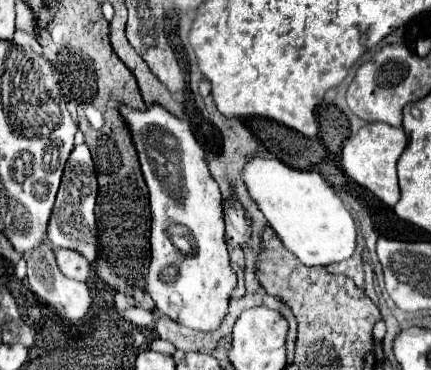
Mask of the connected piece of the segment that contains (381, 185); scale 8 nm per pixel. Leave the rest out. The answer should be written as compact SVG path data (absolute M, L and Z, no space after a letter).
M366 123L356 135L348 137L342 145L342 169L362 187L370 189L380 201L388 207L396 205L400 199L396 163L406 147L406 135L402 129L396 129L386 123Z

